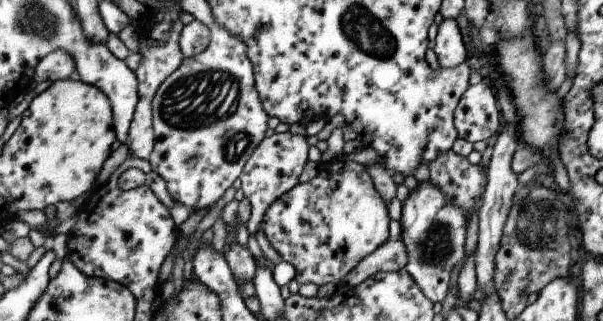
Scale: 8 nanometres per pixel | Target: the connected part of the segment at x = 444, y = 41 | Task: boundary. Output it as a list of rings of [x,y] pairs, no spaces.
[[[443,19],[435,38],[435,51],[441,68],[461,65],[467,59],[467,50],[455,19]]]

